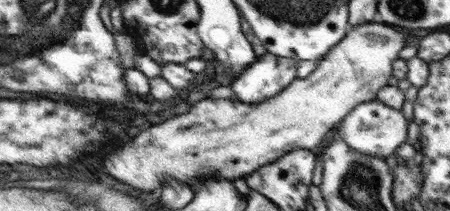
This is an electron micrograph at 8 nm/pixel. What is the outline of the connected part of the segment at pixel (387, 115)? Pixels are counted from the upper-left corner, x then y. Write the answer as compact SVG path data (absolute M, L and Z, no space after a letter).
M379 100L363 102L355 110L351 110L343 122L336 128L336 133L351 149L371 156L387 158L397 152L401 144L407 143L409 120L403 116L401 110L391 108Z

